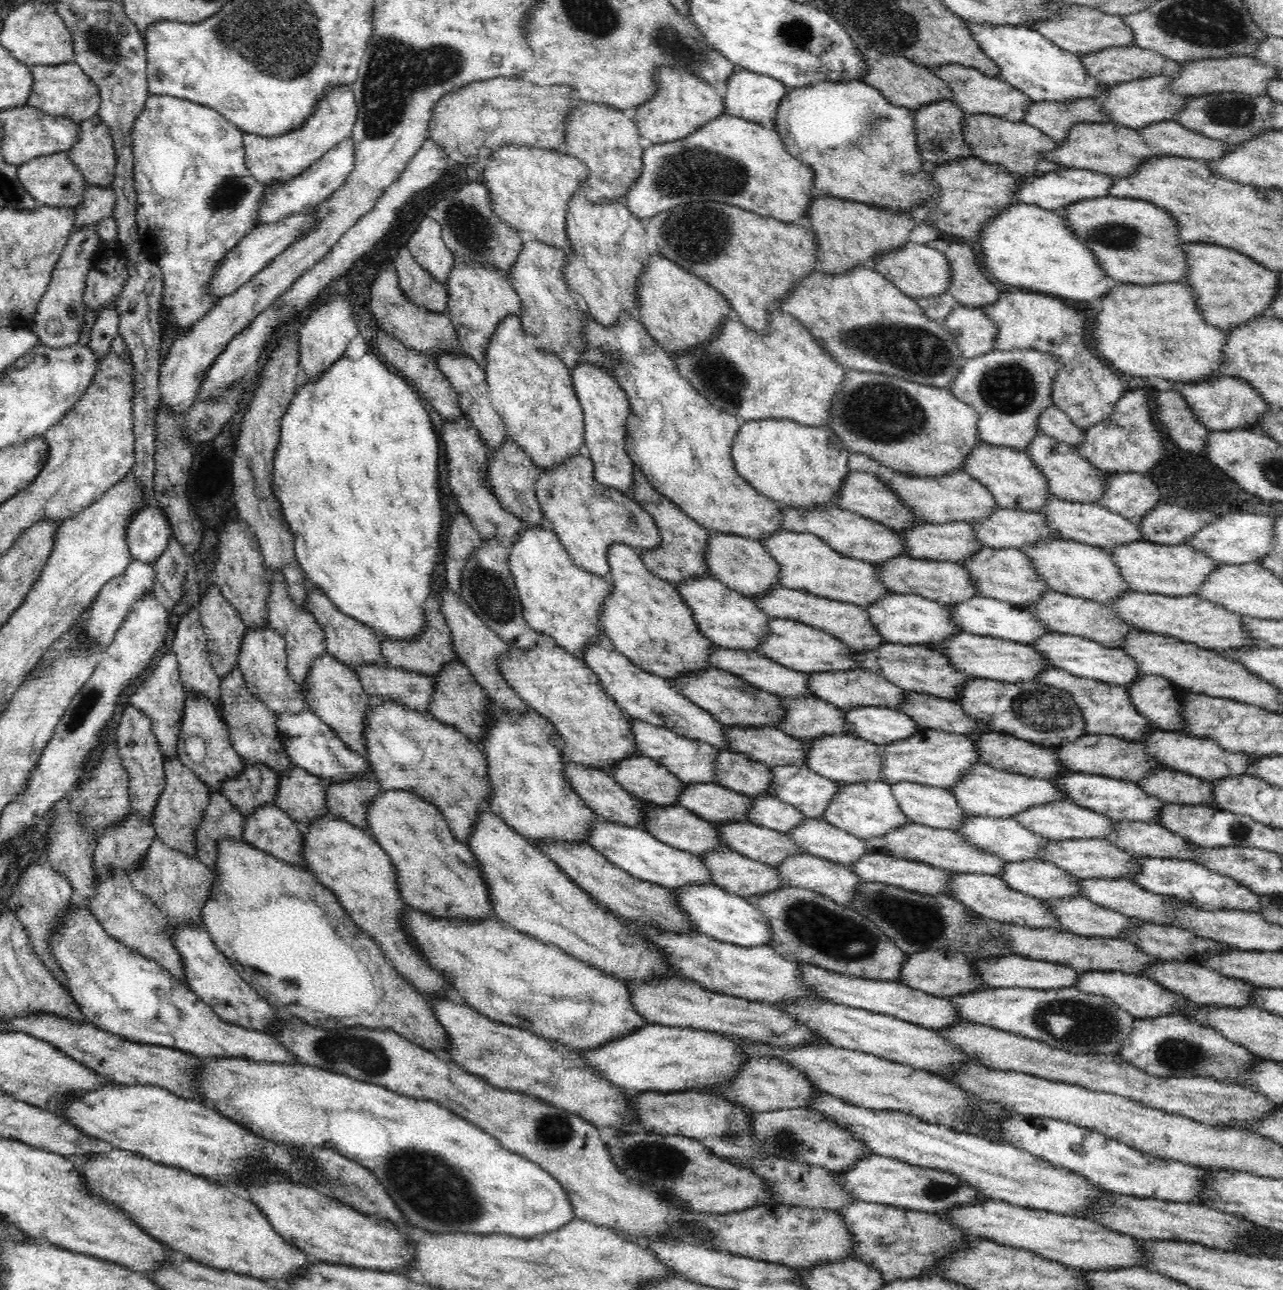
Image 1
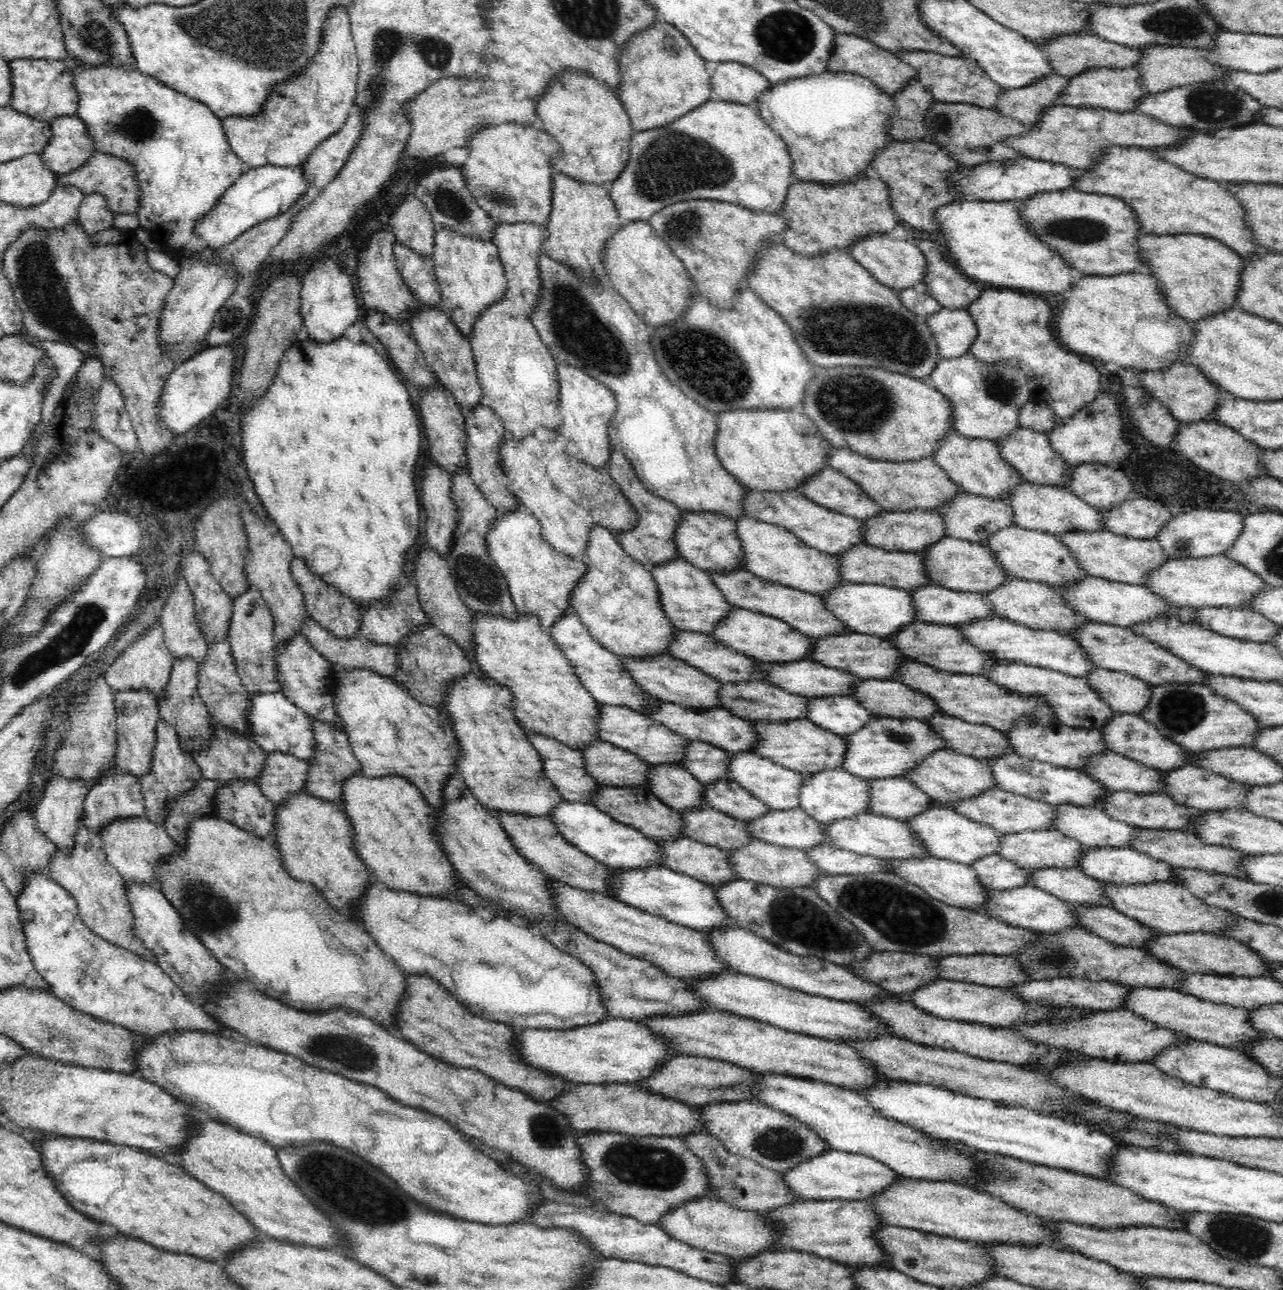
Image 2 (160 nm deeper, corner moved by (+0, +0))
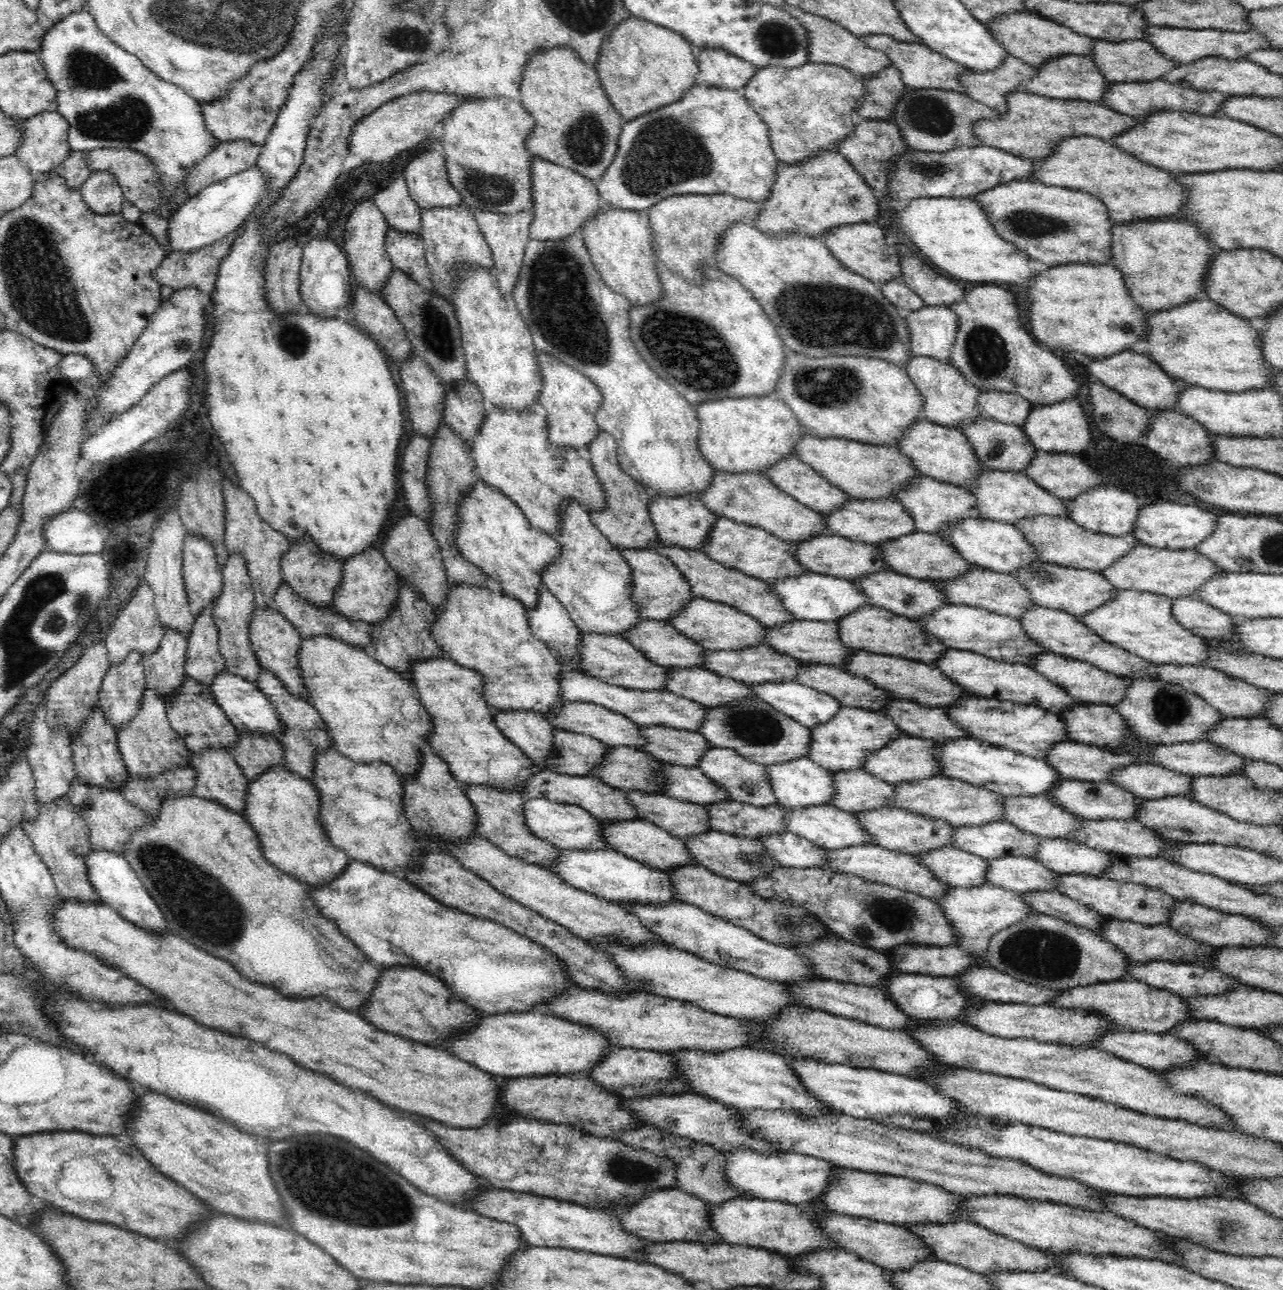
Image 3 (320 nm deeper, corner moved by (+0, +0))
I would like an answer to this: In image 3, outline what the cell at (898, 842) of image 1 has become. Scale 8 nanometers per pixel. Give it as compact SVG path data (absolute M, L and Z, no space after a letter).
M828 804L784 807L783 810L785 810L785 830L806 838L815 846L830 850L840 850L840 848L852 846L876 846L872 843L871 838L867 836L865 828L859 823L857 816L854 816L852 812L840 810Z

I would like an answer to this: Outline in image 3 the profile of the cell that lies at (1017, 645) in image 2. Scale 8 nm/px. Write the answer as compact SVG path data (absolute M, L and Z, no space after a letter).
M948 603L934 611L933 615L930 613L916 617L915 620L928 634L941 640L942 644L950 646L950 649L971 651L1008 664L1028 665L1030 659L1046 652L1046 649L1042 649L1042 646L1029 638L1018 619L975 606Z

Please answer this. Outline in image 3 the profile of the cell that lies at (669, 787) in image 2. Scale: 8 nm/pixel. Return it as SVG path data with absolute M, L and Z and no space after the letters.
M608 746L601 767L596 767L591 775L608 786L631 791L638 789L651 793L661 793L663 782L657 778L657 768L661 761L643 750L628 746Z

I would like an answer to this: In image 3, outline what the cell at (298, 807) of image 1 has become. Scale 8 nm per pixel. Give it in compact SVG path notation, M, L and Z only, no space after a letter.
M242 731L230 749L234 760L250 781L263 775L272 765L285 767L283 748L274 737Z

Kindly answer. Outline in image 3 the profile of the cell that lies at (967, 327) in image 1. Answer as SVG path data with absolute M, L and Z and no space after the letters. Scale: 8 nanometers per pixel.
M924 305L907 312L905 321L909 330L910 350L914 355L935 358L949 363L959 320L946 305Z

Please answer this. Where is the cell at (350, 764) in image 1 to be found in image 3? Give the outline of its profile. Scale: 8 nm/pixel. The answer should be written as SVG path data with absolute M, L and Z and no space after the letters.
M222 669L213 678L211 695L238 731L260 733L260 735L274 737L279 740L279 736L283 733L283 724L280 722L279 714L276 712L275 706L269 701L269 698L257 687L256 683L236 676L228 672L227 669Z

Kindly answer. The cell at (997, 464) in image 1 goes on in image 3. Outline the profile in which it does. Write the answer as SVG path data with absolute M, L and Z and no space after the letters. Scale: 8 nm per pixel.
M918 419L912 426L904 432L904 436L898 440L896 447L900 453L909 458L916 470L921 474L935 478L940 482L966 487L968 490L978 483L978 474L986 469L986 466L978 460L978 457L970 447L970 441L962 431L944 427L929 421L928 419Z

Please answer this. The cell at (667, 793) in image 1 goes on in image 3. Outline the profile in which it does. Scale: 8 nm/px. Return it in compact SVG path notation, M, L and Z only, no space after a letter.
M554 729L551 755L547 758L545 766L547 766L547 770L553 770L560 774L578 776L590 775L596 767L601 767L601 764L605 759L607 748L608 745L587 734L578 734L572 731Z

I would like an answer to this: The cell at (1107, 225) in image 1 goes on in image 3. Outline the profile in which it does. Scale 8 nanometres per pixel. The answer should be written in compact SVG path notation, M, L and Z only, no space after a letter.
M1018 179L975 194L972 198L985 210L998 236L1012 242L1033 260L1040 260L1049 266L1111 262L1111 226L1114 222L1107 206L1091 194Z

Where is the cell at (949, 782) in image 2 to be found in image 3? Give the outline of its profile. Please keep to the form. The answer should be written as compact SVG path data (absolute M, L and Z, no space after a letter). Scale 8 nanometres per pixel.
M902 733L890 739L883 747L870 753L861 769L891 784L904 781L918 782L930 777L947 777L942 774L941 764L937 762L936 751L932 740Z

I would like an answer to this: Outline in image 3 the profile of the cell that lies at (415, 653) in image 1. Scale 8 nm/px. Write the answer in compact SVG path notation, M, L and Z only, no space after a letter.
M369 548L346 559L342 565L342 580L333 596L333 608L350 619L358 619L369 625L389 617L397 601L399 582L402 578L386 562L378 548Z

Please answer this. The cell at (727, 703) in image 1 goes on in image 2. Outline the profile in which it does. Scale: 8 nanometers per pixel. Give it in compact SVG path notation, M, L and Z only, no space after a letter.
M668 653L647 657L619 657L619 659L623 664L623 669L631 674L633 681L644 694L693 709L719 707L717 690L724 682L706 676L701 670L690 666L687 662L678 660Z

